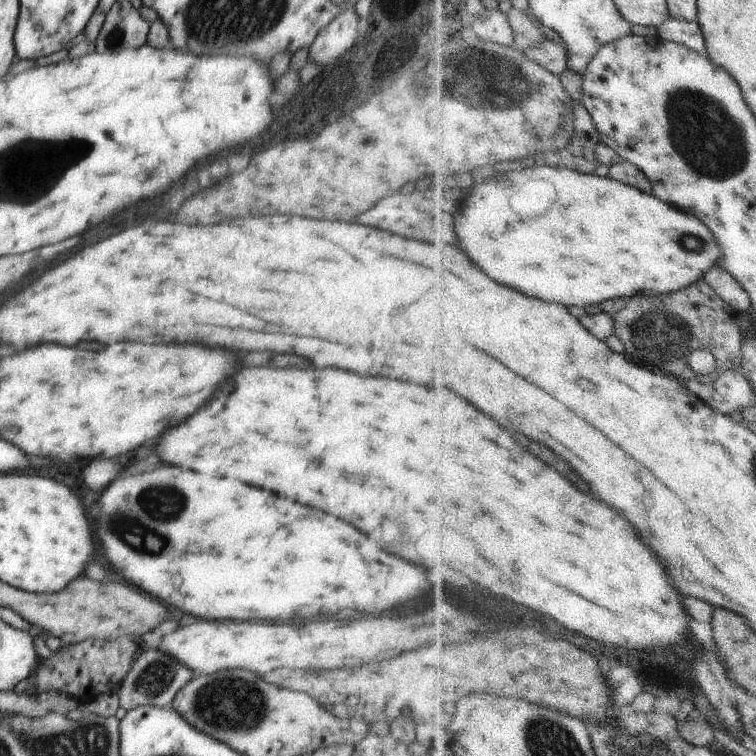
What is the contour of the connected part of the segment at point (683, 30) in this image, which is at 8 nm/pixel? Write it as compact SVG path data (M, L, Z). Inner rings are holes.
M672 16L668 22L659 27L659 35L664 41L680 42L700 54L709 54L705 31L699 21L678 20Z

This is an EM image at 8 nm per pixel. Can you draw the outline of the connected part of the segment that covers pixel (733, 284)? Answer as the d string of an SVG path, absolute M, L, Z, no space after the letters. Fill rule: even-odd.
M724 267L712 268L705 279L736 310L748 312L748 308L753 305L753 299L748 290L742 286L741 282L738 282L737 278L734 278L734 274L730 274Z

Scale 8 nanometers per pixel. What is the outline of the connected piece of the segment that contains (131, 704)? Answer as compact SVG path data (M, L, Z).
M149 648L133 661L131 669L123 678L117 692L120 706L127 711L142 705L170 707L176 694L195 676L188 667L174 660L172 656L158 649Z

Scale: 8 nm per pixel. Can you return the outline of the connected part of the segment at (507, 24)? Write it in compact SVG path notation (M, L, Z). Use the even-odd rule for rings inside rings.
M488 8L482 15L478 15L471 25L470 33L473 37L483 41L494 42L506 47L516 45L516 33L509 14L505 14L500 8Z

